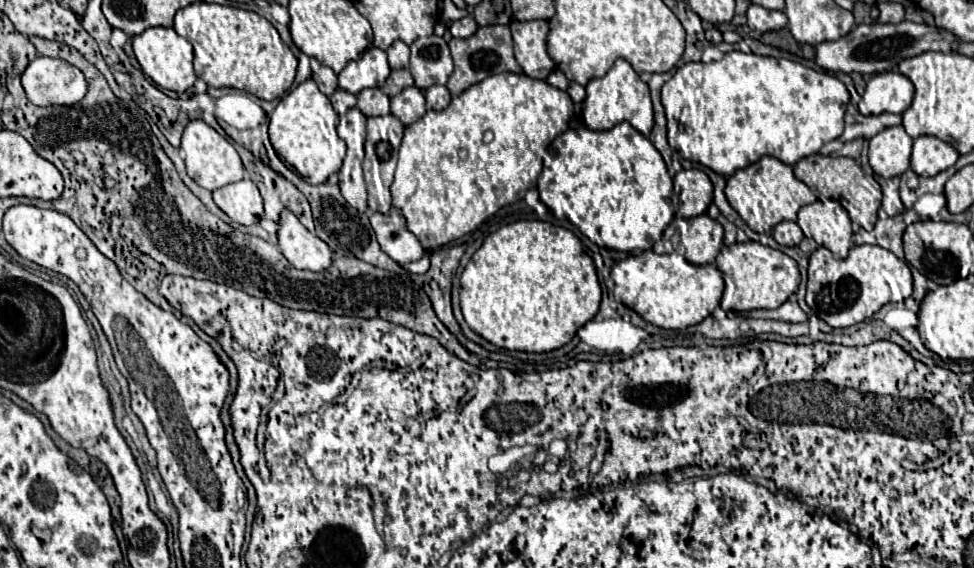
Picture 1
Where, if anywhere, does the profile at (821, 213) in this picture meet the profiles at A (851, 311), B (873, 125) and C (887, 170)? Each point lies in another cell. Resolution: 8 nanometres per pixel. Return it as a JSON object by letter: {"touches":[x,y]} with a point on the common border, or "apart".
{"A":{"touches":[834,255]},"B":"apart","C":"apart"}

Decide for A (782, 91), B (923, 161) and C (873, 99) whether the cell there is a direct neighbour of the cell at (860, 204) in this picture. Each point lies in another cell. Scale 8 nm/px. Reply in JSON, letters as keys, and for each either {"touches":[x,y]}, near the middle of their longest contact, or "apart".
{"A":{"touches":[805,156]},"B":"apart","C":"apart"}

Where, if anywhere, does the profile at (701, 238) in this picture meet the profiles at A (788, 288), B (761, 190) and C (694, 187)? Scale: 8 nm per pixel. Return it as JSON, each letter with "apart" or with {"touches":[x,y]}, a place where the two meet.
{"A":{"touches":[718,254]},"B":"apart","C":{"touches":[691,217]}}

